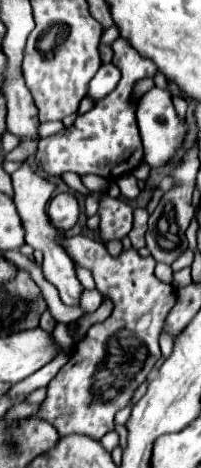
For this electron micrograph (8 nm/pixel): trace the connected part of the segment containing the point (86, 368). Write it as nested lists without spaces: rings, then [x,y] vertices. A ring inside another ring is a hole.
[[[75,235],[75,237],[59,237],[59,245],[69,253],[69,259],[77,265],[84,267],[93,273],[97,291],[105,297],[109,297],[115,303],[115,309],[111,317],[107,317],[101,323],[95,323],[87,331],[87,341],[77,347],[73,357],[61,371],[55,375],[55,379],[49,383],[47,399],[43,401],[43,409],[37,413],[45,421],[53,423],[59,435],[71,435],[71,433],[85,433],[93,439],[101,439],[107,431],[113,431],[113,417],[119,409],[127,407],[131,401],[133,391],[147,379],[149,371],[161,357],[159,349],[159,335],[163,329],[163,319],[167,319],[171,307],[175,305],[175,289],[163,281],[159,281],[153,273],[155,261],[153,257],[141,257],[135,249],[123,251],[117,259],[113,259],[103,243],[97,243],[89,237]]]

